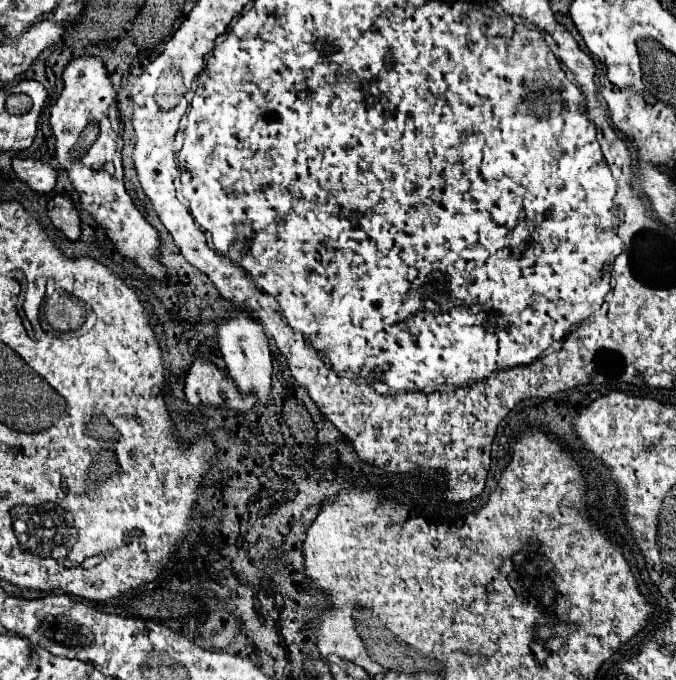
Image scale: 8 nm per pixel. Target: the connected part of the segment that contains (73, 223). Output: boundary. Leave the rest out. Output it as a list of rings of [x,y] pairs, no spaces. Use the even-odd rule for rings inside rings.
[[[52,195],[48,201],[48,217],[70,239],[80,237],[80,213],[68,195]]]

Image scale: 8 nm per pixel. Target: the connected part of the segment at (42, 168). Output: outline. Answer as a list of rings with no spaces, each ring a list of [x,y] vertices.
[[[14,157],[14,171],[18,175],[18,159],[20,159],[20,181],[24,181],[36,193],[50,193],[56,185],[56,169],[42,159],[24,159]]]

